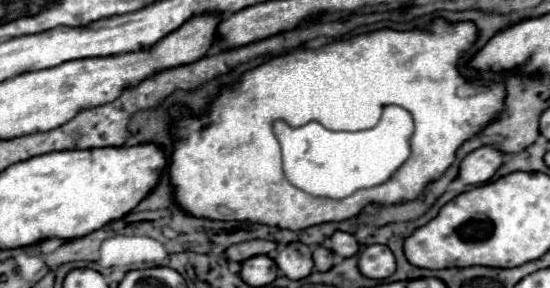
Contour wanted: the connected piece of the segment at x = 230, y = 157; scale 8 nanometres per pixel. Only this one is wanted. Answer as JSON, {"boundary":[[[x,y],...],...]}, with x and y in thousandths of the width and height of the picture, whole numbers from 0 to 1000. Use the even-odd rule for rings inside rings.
{"boundary":[[[793,69],[782,104],[687,104],[676,118],[647,125],[640,139],[607,139],[575,174],[535,174],[516,194],[502,194],[476,229],[447,250],[425,306],[404,313],[393,354],[382,368],[382,396],[371,410],[349,410],[335,375],[313,375],[320,417],[320,465],[327,472],[320,521],[313,528],[309,618],[320,653],[320,701],[349,750],[382,764],[455,764],[487,785],[549,799],[585,771],[618,771],[647,750],[665,708],[720,708],[756,688],[767,653],[804,611],[822,569],[829,521],[844,486],[873,458],[887,417],[913,389],[916,306],[909,292],[855,285],[833,250],[833,208],[865,146],[865,97],[855,76],[815,90],[807,69]],[[698,368],[727,368],[753,410],[753,458],[745,479],[745,549],[695,639],[647,660],[640,681],[607,694],[589,681],[567,681],[524,632],[513,590],[509,500],[495,458],[502,417],[520,424],[531,444],[545,444],[560,424],[582,424],[596,451],[665,451],[680,444],[695,403]]]}

